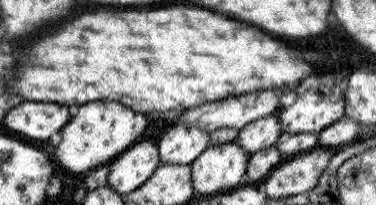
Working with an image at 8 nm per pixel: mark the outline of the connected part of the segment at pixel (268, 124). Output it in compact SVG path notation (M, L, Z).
M277 109L270 115L257 119L240 128L236 140L238 143L241 143L245 152L251 156L261 149L275 145L276 140L282 133Z

